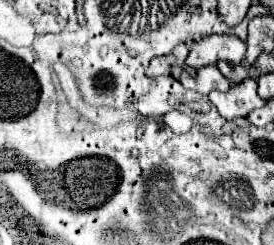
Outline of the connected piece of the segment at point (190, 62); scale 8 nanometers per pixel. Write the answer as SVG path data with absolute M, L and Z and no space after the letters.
M211 34L193 44L185 64L191 68L215 66L217 60L241 64L243 58L245 58L245 42L241 42L233 34Z

